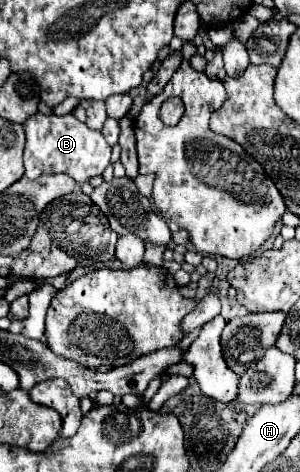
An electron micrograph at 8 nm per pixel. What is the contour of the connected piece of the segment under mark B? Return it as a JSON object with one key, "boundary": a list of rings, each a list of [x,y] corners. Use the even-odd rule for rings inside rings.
{"boundary":[[[40,112],[26,120],[26,148],[24,148],[24,168],[26,178],[36,180],[42,174],[68,174],[76,184],[84,184],[90,178],[104,172],[110,164],[110,146],[102,138],[102,132],[90,130],[86,124],[78,122],[74,116],[44,116]]]}

